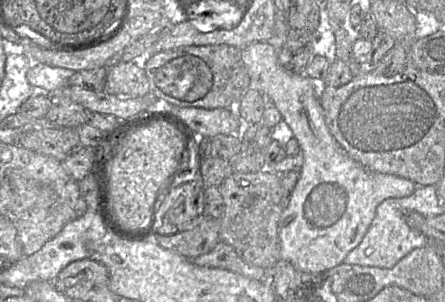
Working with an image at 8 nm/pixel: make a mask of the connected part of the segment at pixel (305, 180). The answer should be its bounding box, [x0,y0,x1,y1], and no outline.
[241,42,417,274]

